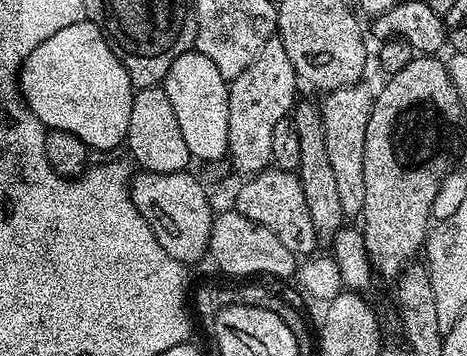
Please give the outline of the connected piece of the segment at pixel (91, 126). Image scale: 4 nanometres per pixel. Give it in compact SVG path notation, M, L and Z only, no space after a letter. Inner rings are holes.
M81 19L81 21L74 23L70 27L62 27L62 31L50 35L50 39L46 39L38 47L34 47L34 51L30 51L30 55L24 61L24 66L20 68L18 88L20 90L20 96L24 98L24 104L27 105L28 110L48 129L70 131L74 135L78 135L78 139L86 142L89 150L92 151L96 151L96 149L112 149L115 145L123 146L125 144L128 136L130 107L132 106L132 98L134 96L134 86L132 80L128 77L128 72L124 70L124 64L116 58L114 51L110 51L110 47L106 43L106 39L101 35L99 27L92 24L91 21Z

